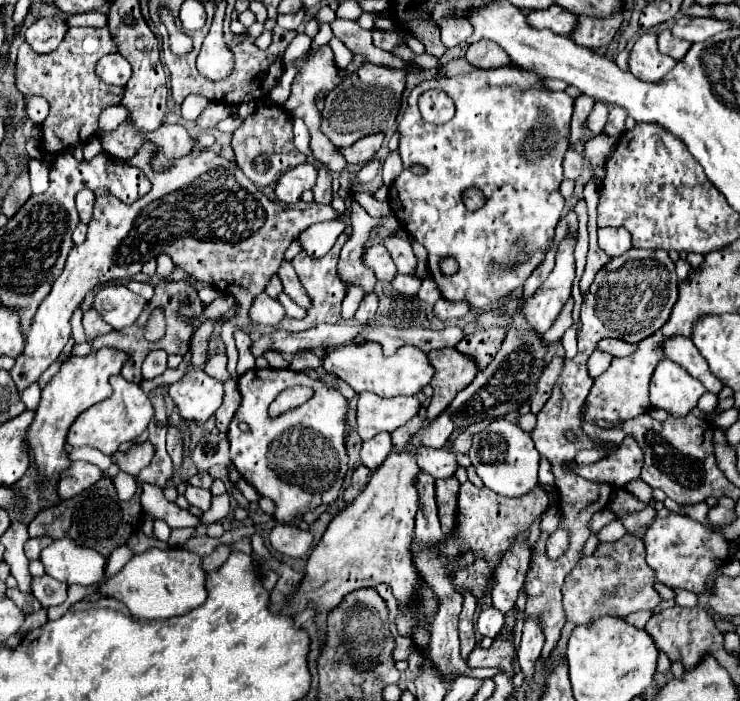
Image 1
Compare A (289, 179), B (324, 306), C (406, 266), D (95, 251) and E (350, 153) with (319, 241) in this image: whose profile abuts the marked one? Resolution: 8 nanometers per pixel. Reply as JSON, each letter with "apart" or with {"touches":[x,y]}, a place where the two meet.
{"A":"apart","B":{"touches":[325,253]},"C":"apart","D":{"touches":[316,222]},"E":"apart"}

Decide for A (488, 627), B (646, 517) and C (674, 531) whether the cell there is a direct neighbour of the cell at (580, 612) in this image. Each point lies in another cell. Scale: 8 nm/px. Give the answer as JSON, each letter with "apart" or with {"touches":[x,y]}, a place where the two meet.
{"A":"apart","B":{"touches":[634,536]},"C":{"touches":[647,562]}}

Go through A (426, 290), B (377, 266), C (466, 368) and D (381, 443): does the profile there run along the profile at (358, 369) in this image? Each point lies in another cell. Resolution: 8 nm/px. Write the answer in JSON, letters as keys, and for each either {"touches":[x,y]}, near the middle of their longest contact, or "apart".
{"A":"apart","B":"apart","C":{"touches":[431,366]},"D":"apart"}

